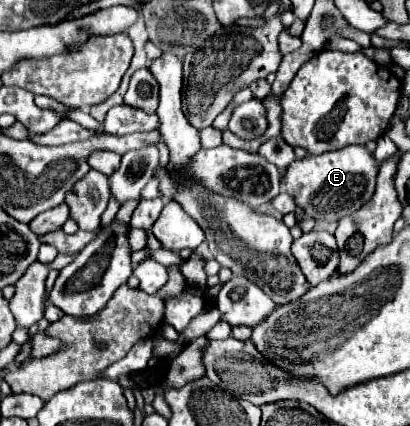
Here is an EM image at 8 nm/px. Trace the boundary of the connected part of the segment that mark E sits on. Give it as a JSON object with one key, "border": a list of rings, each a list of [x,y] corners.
{"border":[[[347,146],[337,152],[327,152],[319,156],[305,156],[303,160],[295,160],[293,166],[285,170],[285,178],[281,186],[287,194],[291,194],[299,208],[305,210],[305,216],[317,220],[341,220],[347,214],[357,212],[375,192],[377,178],[377,162],[373,154],[361,146]]]}

